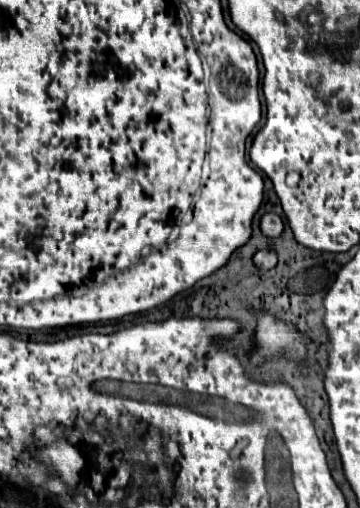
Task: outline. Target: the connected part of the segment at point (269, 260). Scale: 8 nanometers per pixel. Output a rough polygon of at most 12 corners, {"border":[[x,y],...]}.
{"border":[[258,250],[254,264],[260,270],[276,266],[276,252]]}

